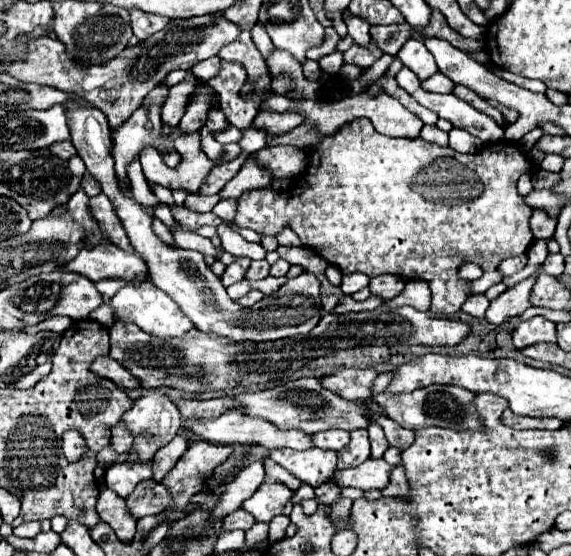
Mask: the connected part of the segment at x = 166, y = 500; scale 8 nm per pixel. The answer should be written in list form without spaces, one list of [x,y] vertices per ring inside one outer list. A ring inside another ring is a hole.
[[[157,480],[139,482],[137,488],[125,498],[127,510],[133,518],[143,518],[147,514],[159,514],[173,504],[173,496],[167,486]]]

